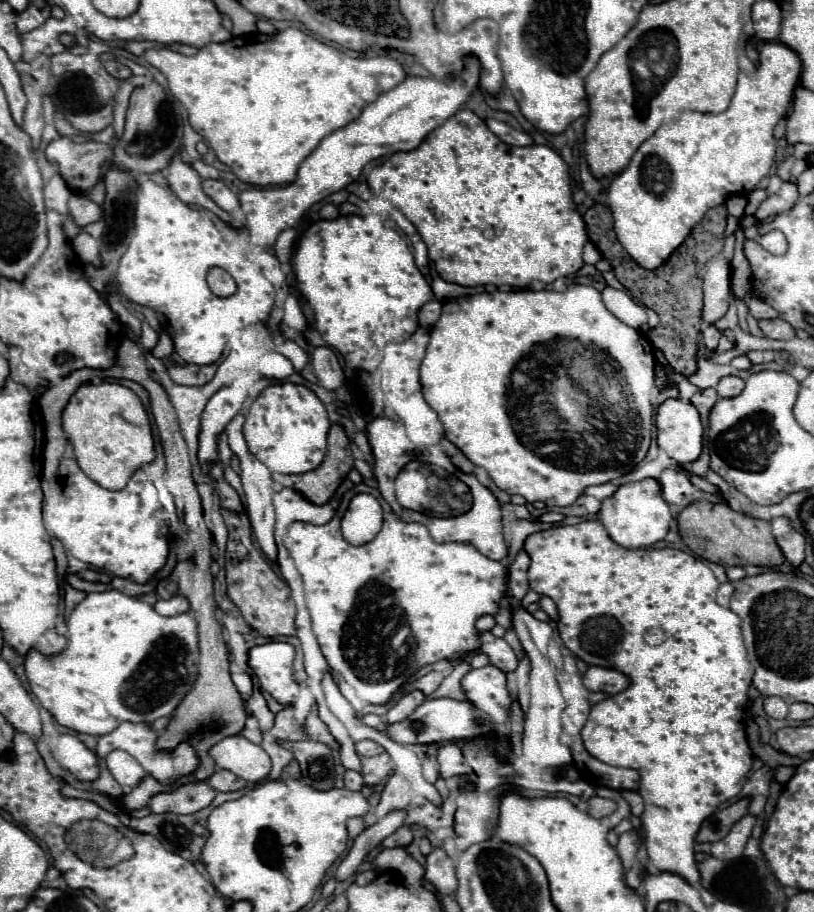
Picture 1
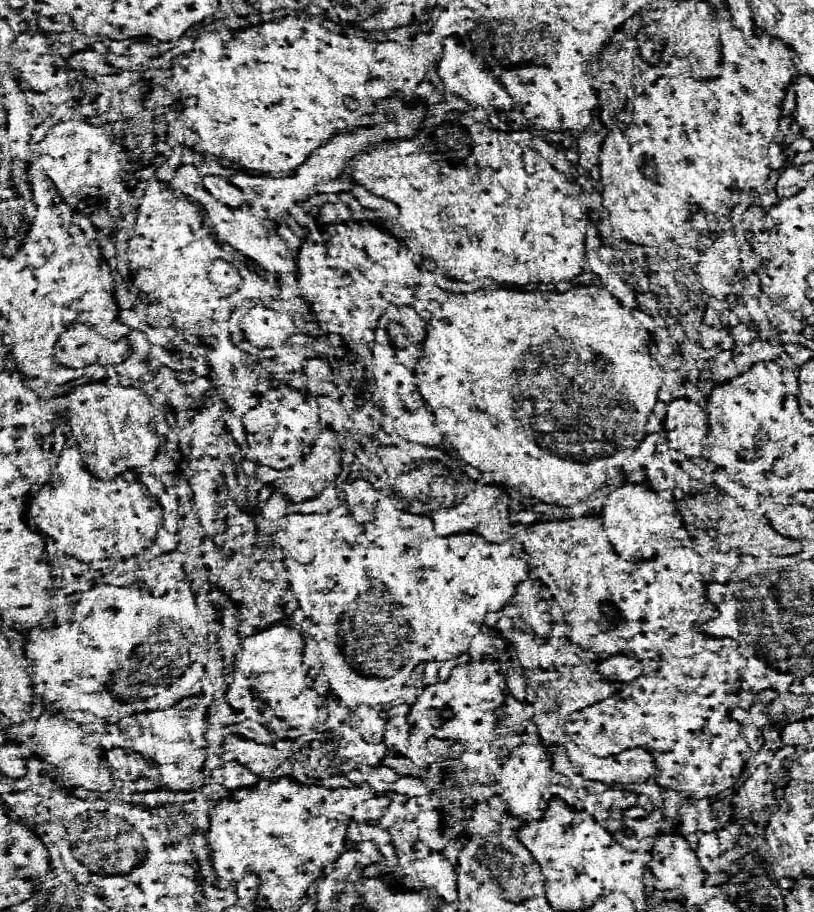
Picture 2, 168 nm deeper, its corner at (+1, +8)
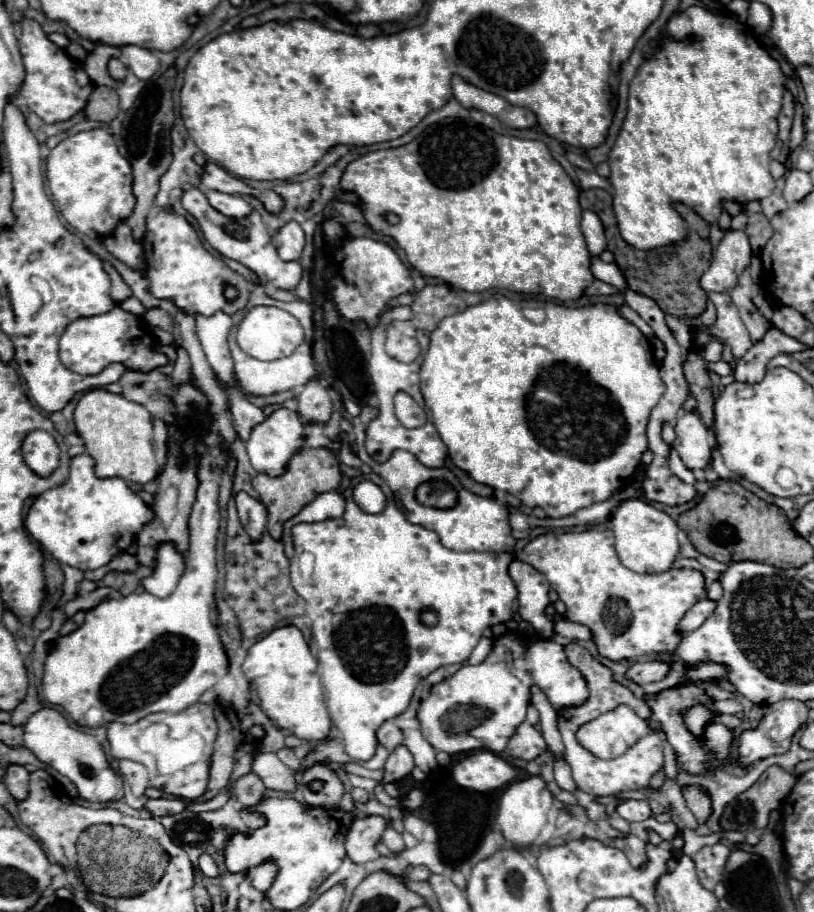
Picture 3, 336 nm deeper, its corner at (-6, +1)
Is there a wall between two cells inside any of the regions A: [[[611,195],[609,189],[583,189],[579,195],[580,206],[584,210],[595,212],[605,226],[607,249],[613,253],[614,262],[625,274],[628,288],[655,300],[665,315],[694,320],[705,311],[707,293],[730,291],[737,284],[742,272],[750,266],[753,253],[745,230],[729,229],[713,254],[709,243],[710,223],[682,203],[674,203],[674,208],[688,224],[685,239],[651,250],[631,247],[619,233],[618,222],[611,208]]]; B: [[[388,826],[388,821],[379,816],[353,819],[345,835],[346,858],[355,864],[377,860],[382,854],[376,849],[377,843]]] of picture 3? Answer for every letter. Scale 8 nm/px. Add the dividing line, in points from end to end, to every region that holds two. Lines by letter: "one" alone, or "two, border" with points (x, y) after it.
A: two, border (713, 254), (710, 264), (698, 280), (699, 285), (707, 292)
B: one

